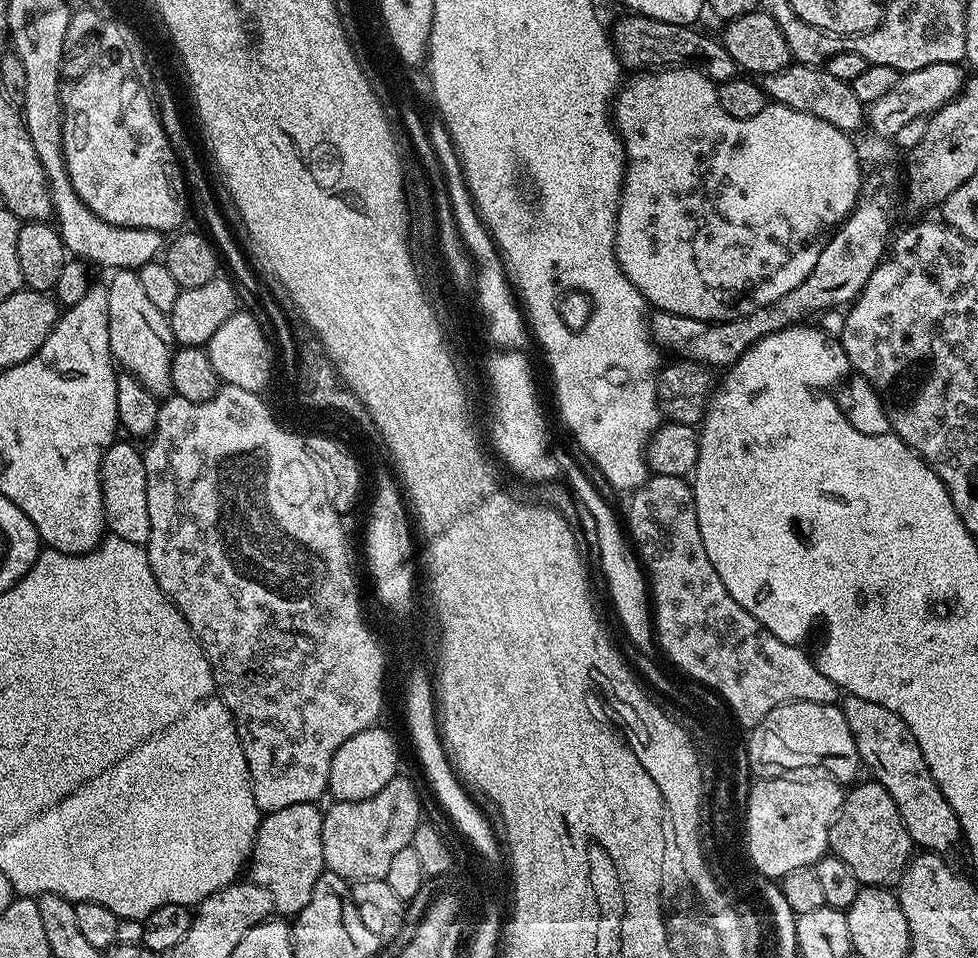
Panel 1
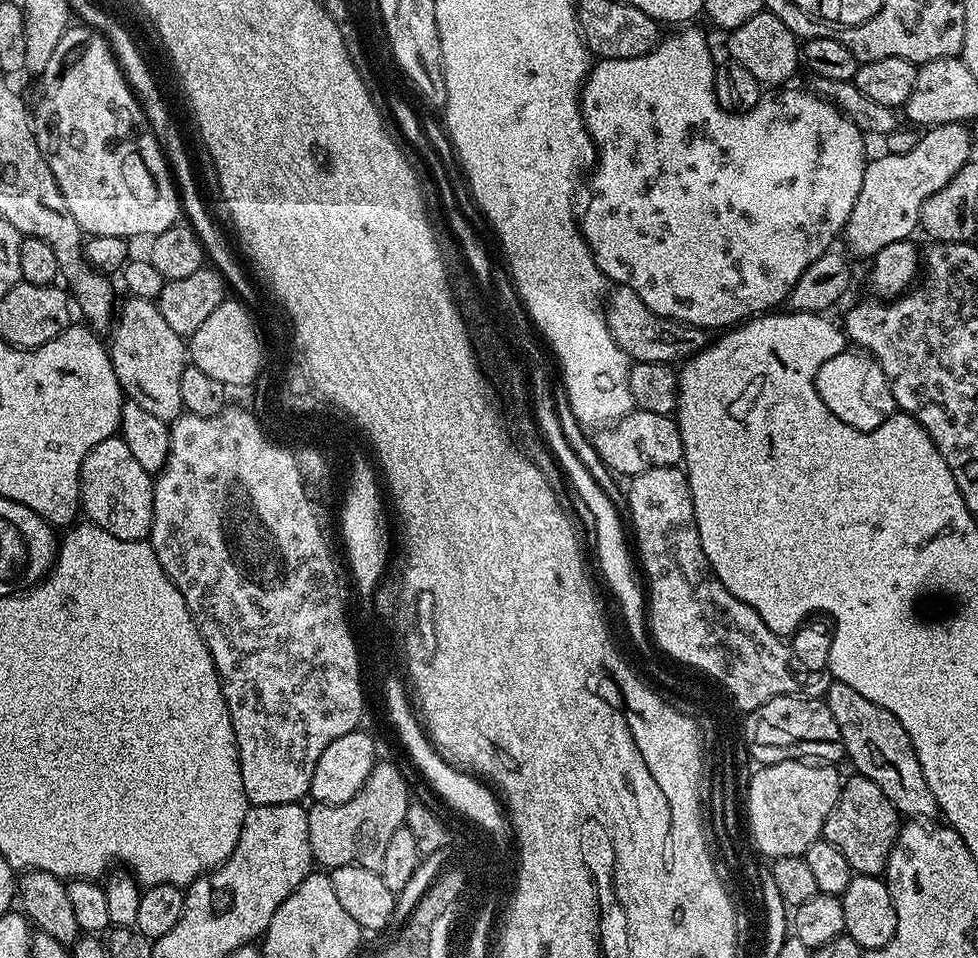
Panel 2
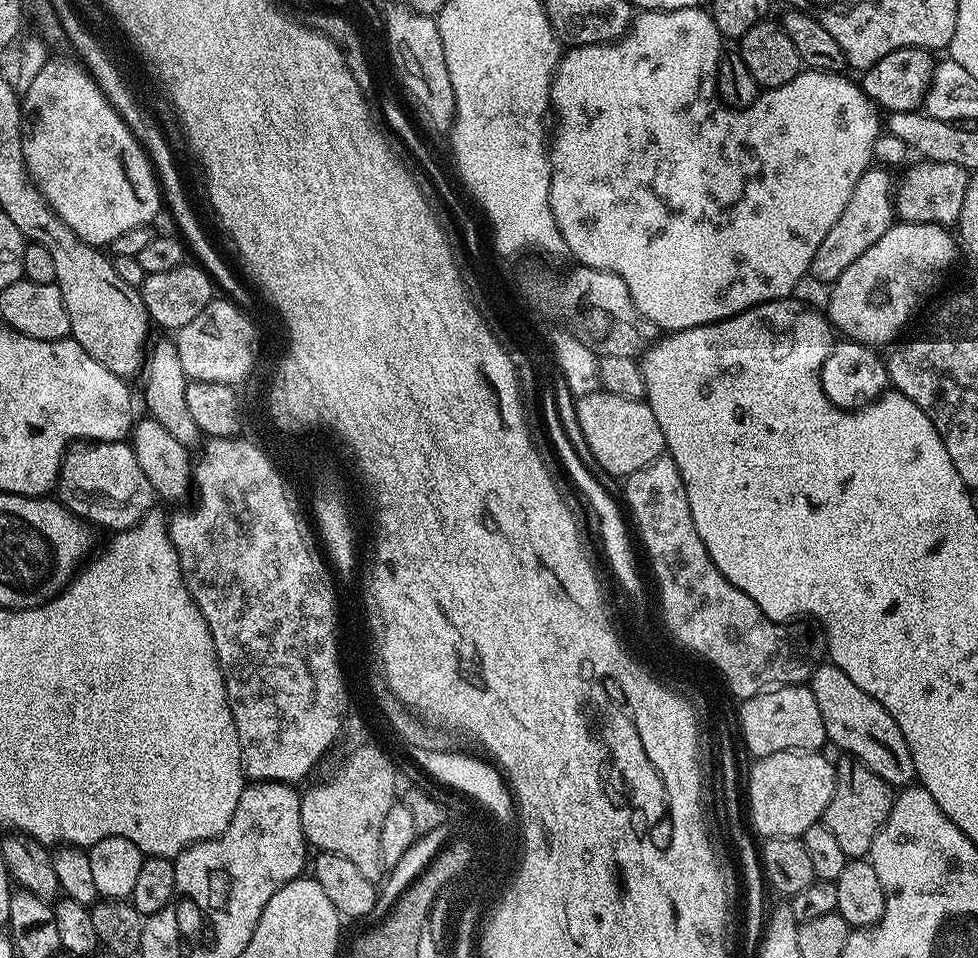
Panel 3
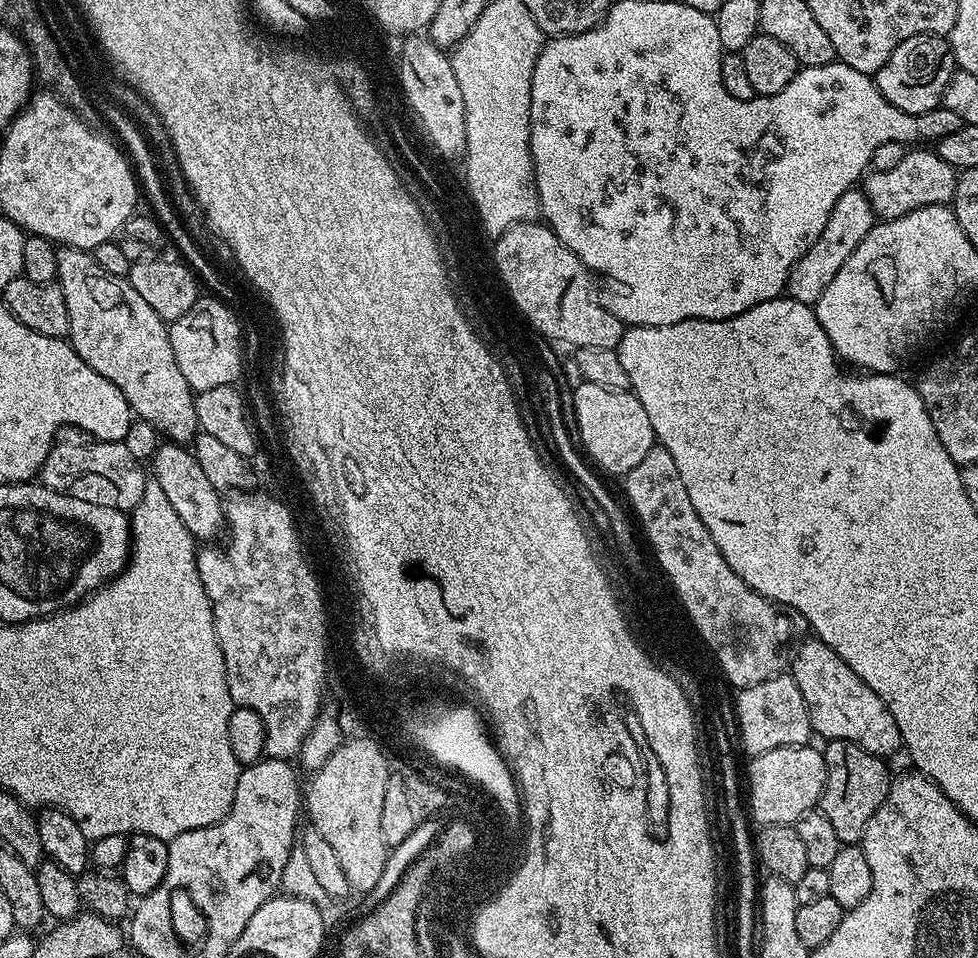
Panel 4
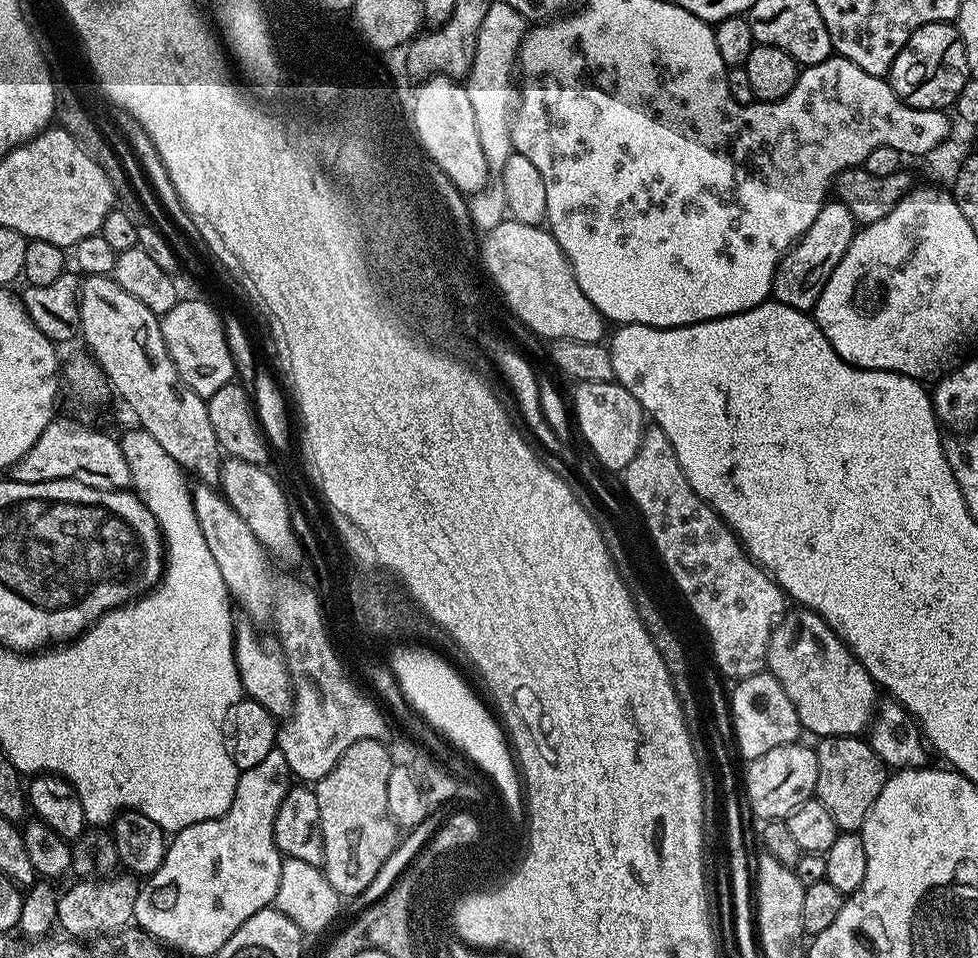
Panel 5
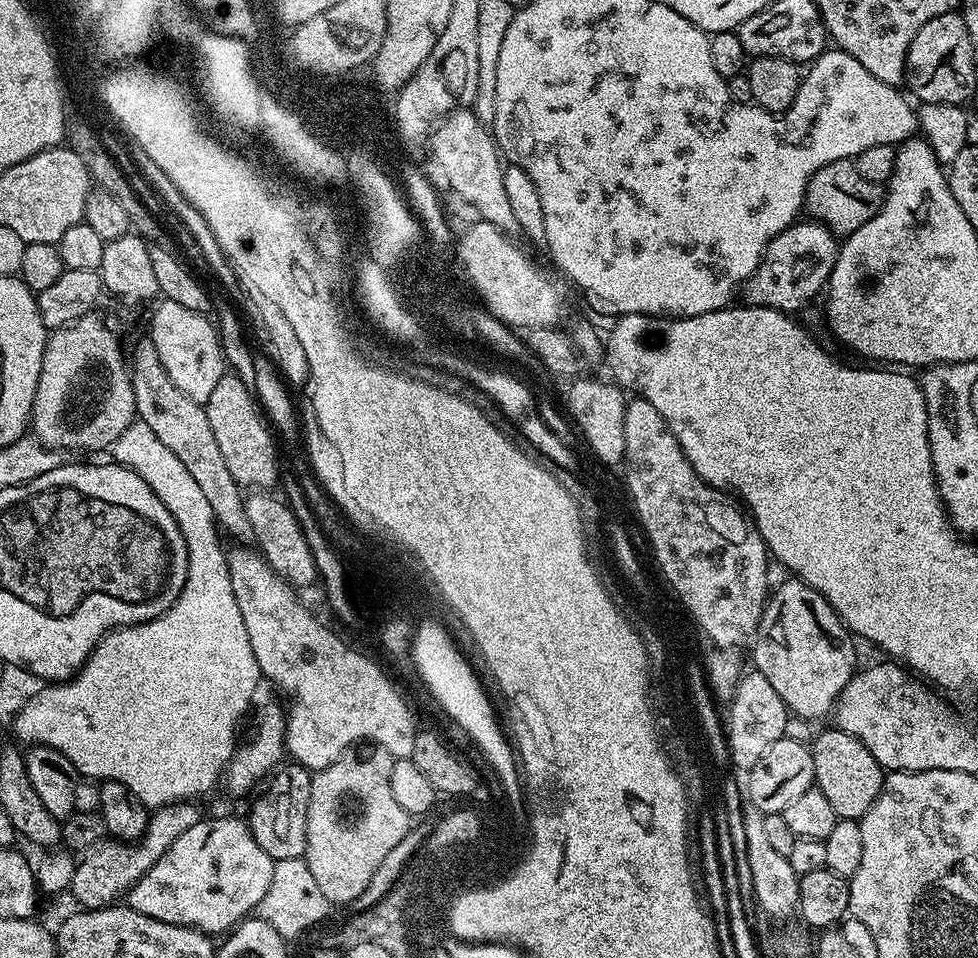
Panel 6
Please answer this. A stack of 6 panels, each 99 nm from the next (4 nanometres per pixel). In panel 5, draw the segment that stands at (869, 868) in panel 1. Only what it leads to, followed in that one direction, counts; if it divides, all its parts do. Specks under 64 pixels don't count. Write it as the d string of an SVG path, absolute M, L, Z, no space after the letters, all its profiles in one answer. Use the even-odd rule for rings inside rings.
M825 736L817 744L820 745L814 748L818 758L815 799L830 810L840 832L859 833L870 806L874 806L874 798L882 794L882 786L890 775L889 769L869 741L860 736Z

